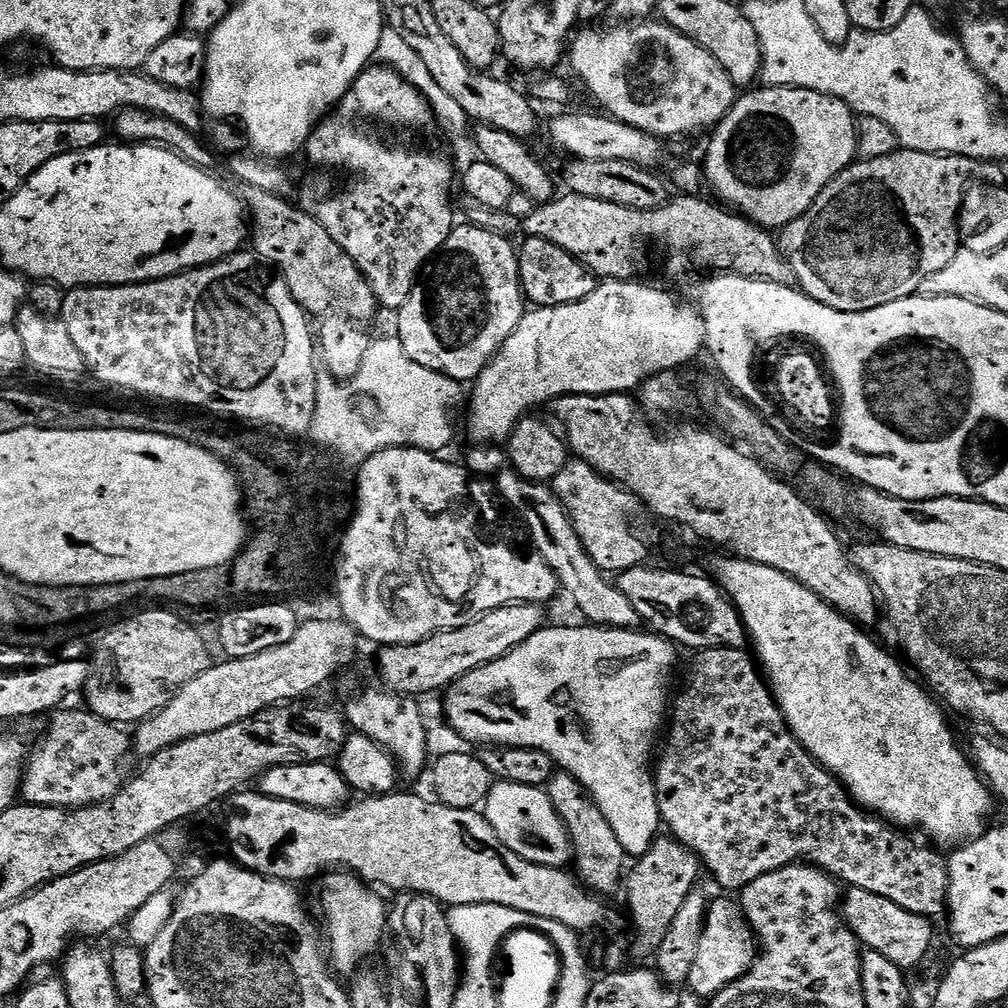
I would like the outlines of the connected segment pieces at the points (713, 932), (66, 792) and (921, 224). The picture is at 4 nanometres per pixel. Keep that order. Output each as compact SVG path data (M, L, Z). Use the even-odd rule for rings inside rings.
M718 898L705 909L702 934L687 989L698 998L711 998L749 971L756 957L756 940L735 899Z
M56 710L51 713L52 721L48 724L48 729L44 732L44 741L37 746L36 749L31 749L30 755L27 757L22 773L22 779L18 789L19 795L22 797L23 803L39 804L41 808L86 808L89 804L100 804L104 800L110 799L111 796L116 796L120 793L121 788L124 787L126 781L129 779L130 771L128 772L128 752L133 751L134 740L131 735L128 736L123 727L117 726L111 720L103 720L98 718L92 712L81 710L81 712L64 712L65 710Z
M897 150L891 152L886 158L874 158L873 160L857 159L844 172L839 172L827 186L818 194L818 198L806 210L804 216L794 221L783 229L784 244L782 240L782 252L786 257L786 263L797 276L797 285L805 296L816 300L819 304L830 306L839 312L865 312L874 306L886 306L886 302L898 302L898 298L906 298L913 295L923 285L926 278L946 270L958 251L958 221L960 219L960 207L964 201L964 194L969 187L968 167L970 161L966 156L953 156L939 152L910 152Z

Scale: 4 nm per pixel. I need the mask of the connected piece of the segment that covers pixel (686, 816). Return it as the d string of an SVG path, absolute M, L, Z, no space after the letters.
M743 647L739 648L705 648L697 651L684 676L684 689L675 693L670 704L670 719L666 724L668 737L664 740L664 753L660 756L660 765L654 768L654 783L656 786L656 801L660 818L665 829L669 828L671 835L680 843L685 844L695 856L700 857L700 863L705 869L712 871L712 876L724 888L743 890L750 882L762 878L767 872L785 868L791 864L801 862L815 866L821 872L828 873L837 881L847 883L847 887L861 888L871 894L881 895L896 903L902 910L913 912L925 918L932 916L943 917L948 902L948 865L945 857L939 856L937 849L932 846L923 848L912 840L907 840L903 831L897 830L893 825L861 810L854 803L847 791L838 783L835 776L827 768L820 767L820 763L799 744L796 737L788 730L784 716L769 689L762 681L761 673L754 663L753 657L744 653Z

